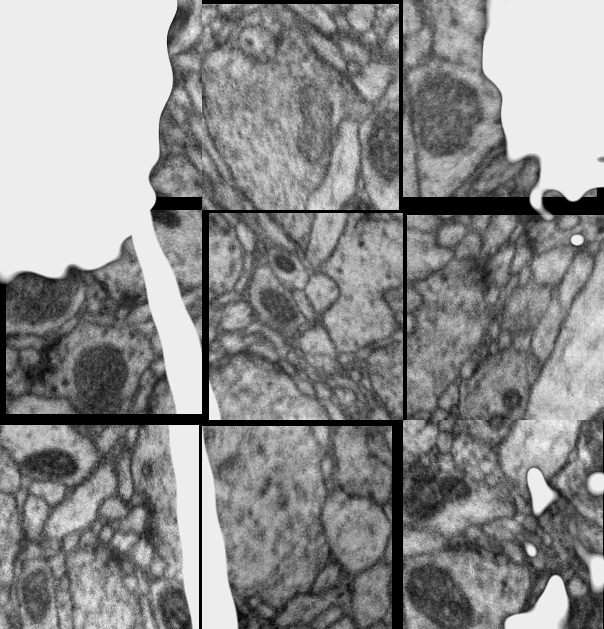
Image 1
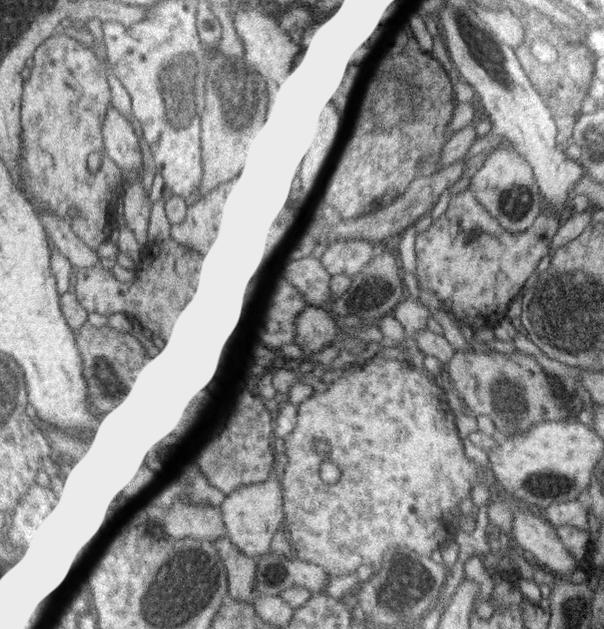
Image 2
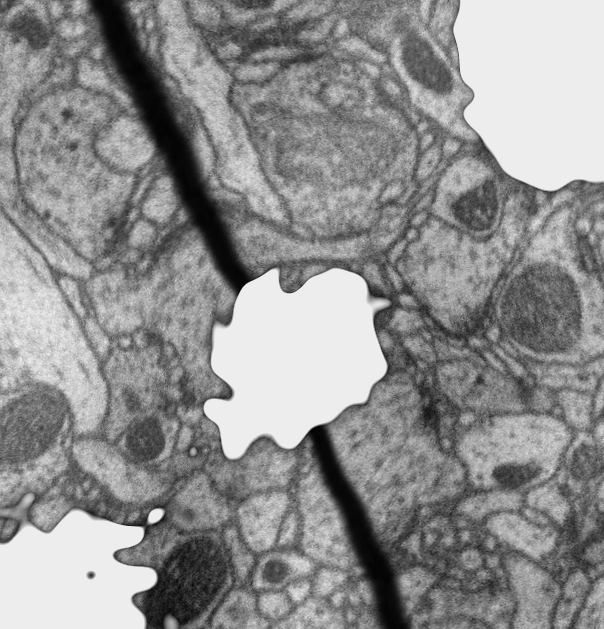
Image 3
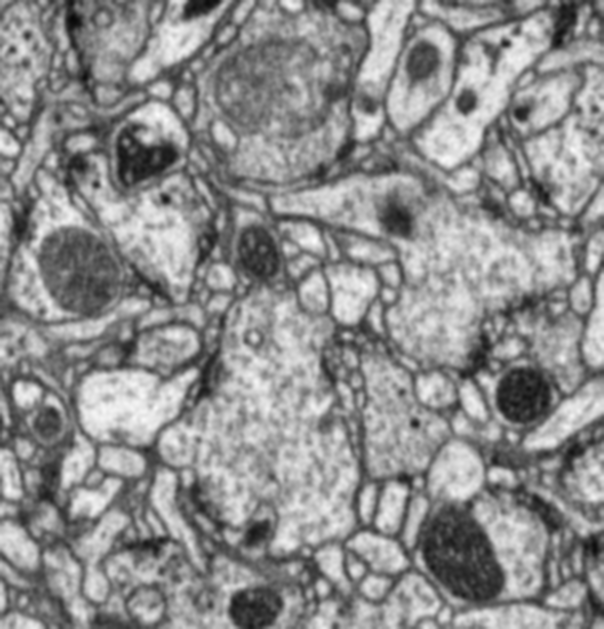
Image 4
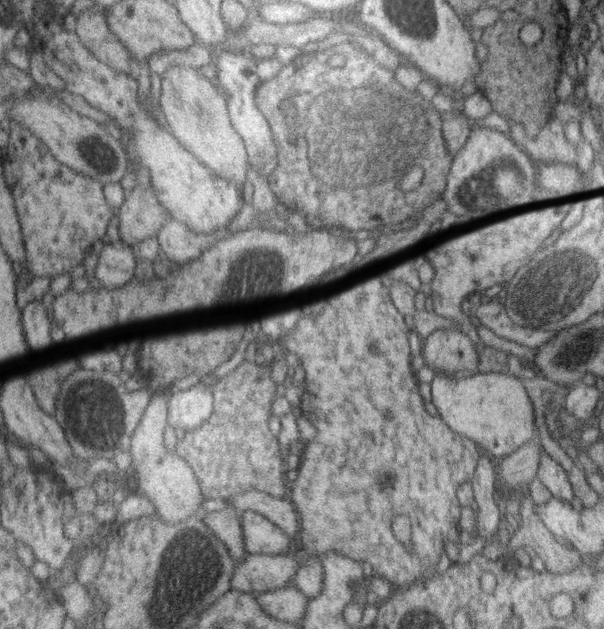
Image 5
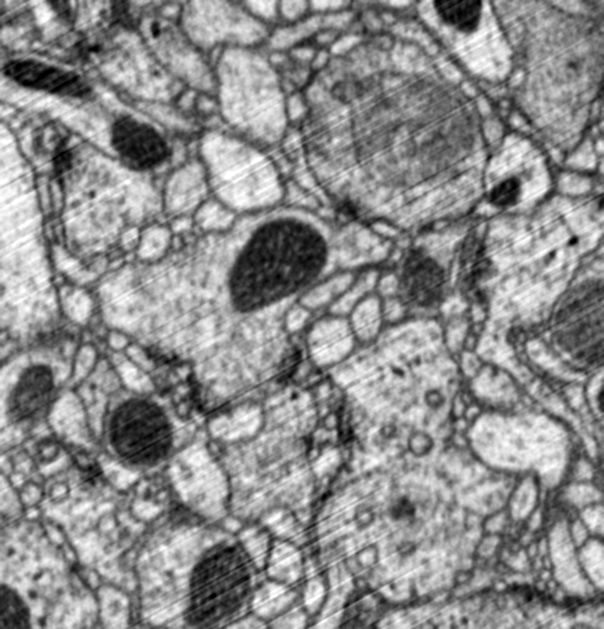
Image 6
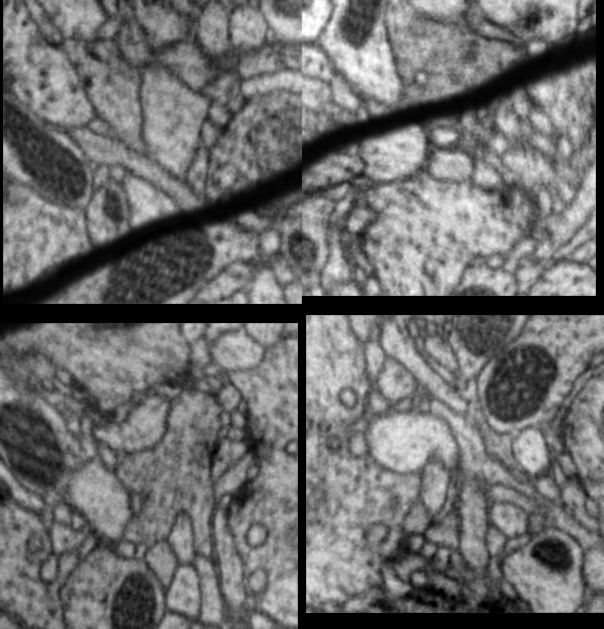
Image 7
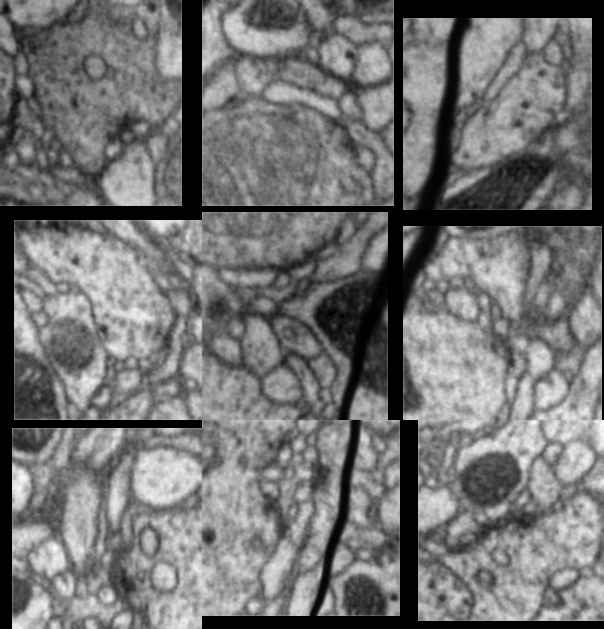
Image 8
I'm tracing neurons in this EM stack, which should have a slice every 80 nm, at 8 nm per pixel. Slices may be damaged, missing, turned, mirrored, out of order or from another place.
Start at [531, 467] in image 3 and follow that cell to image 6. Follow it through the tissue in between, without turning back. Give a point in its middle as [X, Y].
[537, 444]

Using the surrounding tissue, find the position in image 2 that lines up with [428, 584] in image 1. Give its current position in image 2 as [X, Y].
[193, 578]

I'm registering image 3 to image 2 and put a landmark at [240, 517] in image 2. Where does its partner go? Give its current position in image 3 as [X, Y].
[252, 516]

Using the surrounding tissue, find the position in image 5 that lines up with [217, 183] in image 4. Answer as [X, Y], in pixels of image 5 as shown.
[419, 228]

